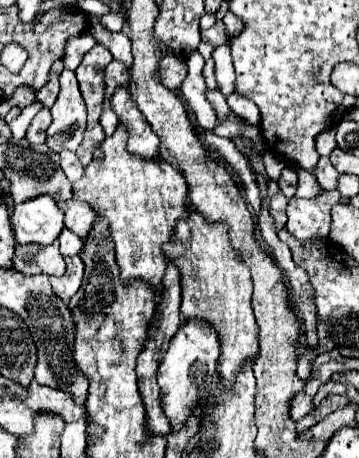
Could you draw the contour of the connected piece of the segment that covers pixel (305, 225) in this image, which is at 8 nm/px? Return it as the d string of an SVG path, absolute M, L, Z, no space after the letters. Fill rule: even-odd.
M323 191L315 199L289 199L287 229L297 239L327 239L331 207L339 201L339 191Z

